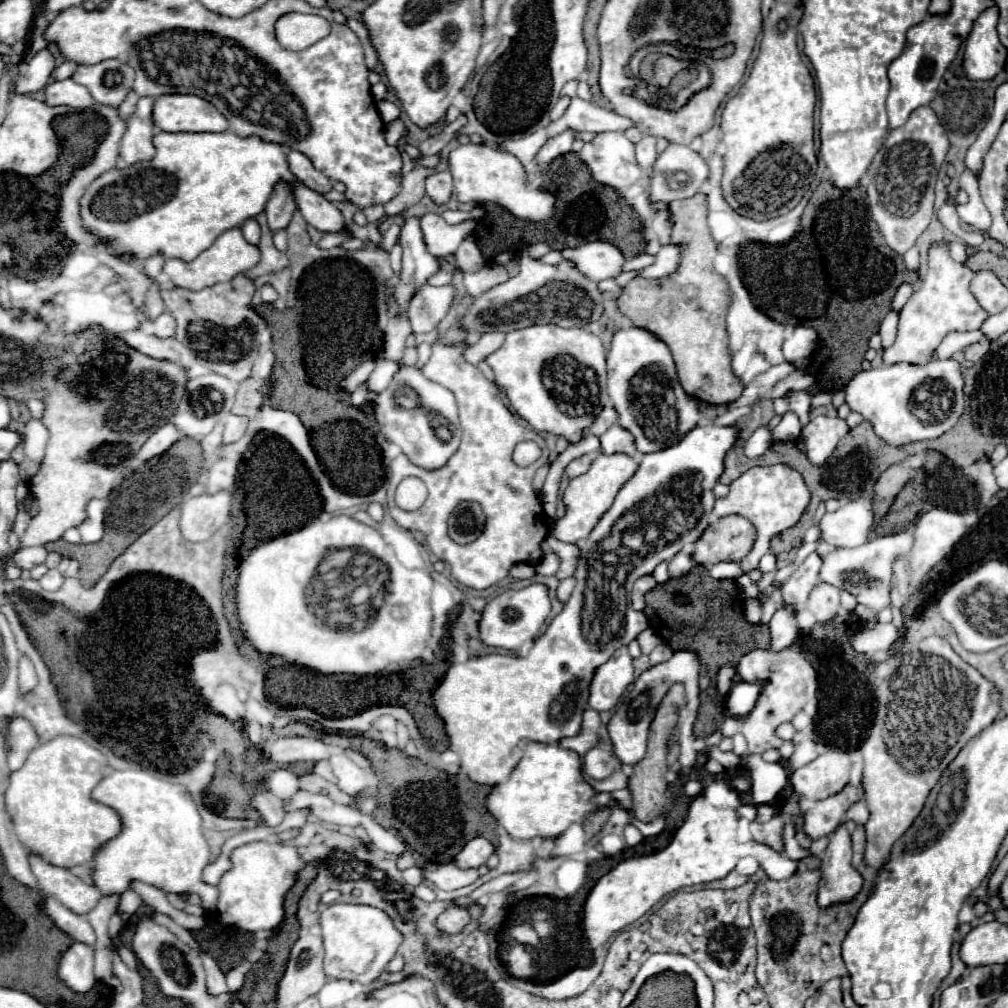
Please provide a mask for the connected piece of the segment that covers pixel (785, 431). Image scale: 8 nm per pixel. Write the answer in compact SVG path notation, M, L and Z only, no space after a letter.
M786 412L780 420L780 424L772 430L772 438L776 442L786 442L786 440L798 440L800 438L800 420L794 412Z

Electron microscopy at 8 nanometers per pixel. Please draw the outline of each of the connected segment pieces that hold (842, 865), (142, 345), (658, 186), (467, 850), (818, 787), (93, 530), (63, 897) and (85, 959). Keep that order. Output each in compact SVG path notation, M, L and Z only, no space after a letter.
M840 822L838 828L828 836L830 844L820 860L822 878L820 878L818 902L824 908L836 902L852 900L862 888L862 876L850 864L852 842L844 824L846 822Z
M140 330L126 332L120 336L124 338L124 342L128 342L128 346L132 346L134 350L140 350L142 354L146 354L154 360L168 360L168 362L182 366L184 370L190 370L190 366L192 366L190 350L184 344L176 342L176 338L160 340L160 338L154 338L150 334L144 334Z
M670 144L654 164L648 194L654 202L664 204L692 198L706 178L708 166L700 154L688 146Z
M474 838L470 840L462 852L454 858L454 864L462 870L468 870L468 868L480 868L482 864L486 864L486 860L490 858L490 854L494 852L494 846L484 840L484 838Z
M832 750L792 772L794 790L806 800L824 800L844 790L850 782L850 760L844 752Z
M94 498L88 502L88 520L78 526L82 542L98 542L104 536L104 508L104 500Z
M32 858L32 872L36 874L42 892L52 894L56 900L60 900L64 906L68 906L76 914L88 914L96 904L100 902L102 894L96 886L82 882L74 874L70 874L66 868L48 866L42 858Z
M74 942L58 964L58 978L74 992L88 992L94 984L94 950Z

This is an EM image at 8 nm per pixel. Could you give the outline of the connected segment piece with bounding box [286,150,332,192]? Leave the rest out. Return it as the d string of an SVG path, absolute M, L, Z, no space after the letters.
M290 150L290 152L286 154L286 160L288 160L290 172L292 172L298 180L302 180L308 188L312 188L312 190L316 190L316 192L328 192L328 190L332 188L332 182L330 182L324 174L320 174L302 152Z

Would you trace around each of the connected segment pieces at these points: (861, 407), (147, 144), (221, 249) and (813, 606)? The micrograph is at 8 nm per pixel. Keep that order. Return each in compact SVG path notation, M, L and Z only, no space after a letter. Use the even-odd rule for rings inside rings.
M932 360L924 366L892 364L860 370L844 386L846 404L872 422L876 434L888 444L902 446L932 440L948 432L964 410L962 368L954 360Z
M140 98L136 110L126 120L126 132L120 144L120 158L124 164L136 164L152 158L152 106L154 98Z
M232 228L226 230L224 234L220 234L216 238L216 242L204 250L198 258L194 258L192 262L176 262L176 260L168 260L164 264L164 272L168 274L168 278L172 280L172 284L176 288L184 288L184 290L202 290L208 286L214 286L218 282L228 282L238 274L248 272L250 268L254 268L260 260L260 250L252 244L248 244L242 236L240 228Z
M820 582L808 594L808 610L814 614L816 622L828 622L836 616L840 592L836 586Z

